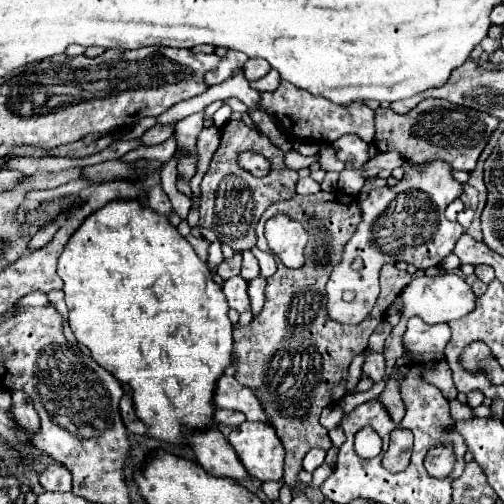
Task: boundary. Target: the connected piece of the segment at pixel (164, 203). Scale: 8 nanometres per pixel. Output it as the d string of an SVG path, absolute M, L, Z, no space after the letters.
M154 186L148 190L148 202L146 204L148 204L148 208L152 208L154 212L160 212L166 218L170 218L170 214L172 214L172 204L170 204L168 196L164 194L162 186Z

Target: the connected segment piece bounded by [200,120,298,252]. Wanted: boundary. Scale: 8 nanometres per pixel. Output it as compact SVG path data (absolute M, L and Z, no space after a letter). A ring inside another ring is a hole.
M230 120L222 132L222 144L216 150L210 170L202 180L202 200L200 200L200 226L210 228L218 234L220 244L228 244L234 252L252 250L256 246L256 224L264 210L280 200L290 200L296 194L298 172L286 168L284 152L276 148L264 134L250 130L240 120ZM244 150L262 152L270 162L272 170L266 178L254 178L242 170L236 162L238 154Z

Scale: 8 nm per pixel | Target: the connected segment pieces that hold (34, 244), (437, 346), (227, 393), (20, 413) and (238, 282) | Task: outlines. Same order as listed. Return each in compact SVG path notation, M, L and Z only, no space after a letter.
M48 224L48 226L46 226L46 228L42 228L40 232L36 232L36 234L32 236L30 244L28 244L28 250L38 250L40 246L48 244L48 242L52 240L52 236L56 234L56 230L58 230L58 226L56 226L56 224Z
M420 318L408 320L408 330L404 334L404 348L412 354L440 354L444 352L446 344L450 340L450 326L448 324L436 324L430 326L422 322Z
M222 376L218 380L216 394L214 394L214 404L216 404L216 408L240 410L240 412L246 414L246 420L270 422L270 416L262 410L262 404L256 398L256 394L252 392L252 388L242 386L232 376Z
M20 390L12 392L12 412L14 412L16 420L20 422L20 426L24 426L32 436L38 432L40 420L36 416L34 404L32 404L32 400L30 400L28 394L24 394Z
M232 276L224 280L222 292L226 296L226 302L230 308L244 312L250 310L250 300L248 300L248 282L242 276Z

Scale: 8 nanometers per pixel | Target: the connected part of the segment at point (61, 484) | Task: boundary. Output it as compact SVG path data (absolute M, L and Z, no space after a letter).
M50 464L40 470L40 484L48 492L70 492L70 472L62 464Z

